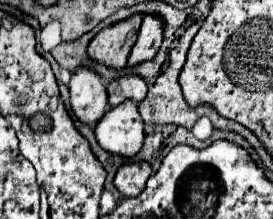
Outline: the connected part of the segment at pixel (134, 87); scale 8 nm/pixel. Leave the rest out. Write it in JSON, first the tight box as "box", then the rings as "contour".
{"box":[107,72,147,106],"contour":[[[129,72],[129,74],[119,76],[113,82],[109,82],[107,92],[109,92],[109,106],[117,106],[127,98],[141,102],[147,94],[147,84],[139,74]]]}

